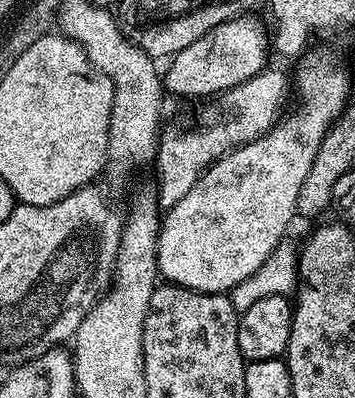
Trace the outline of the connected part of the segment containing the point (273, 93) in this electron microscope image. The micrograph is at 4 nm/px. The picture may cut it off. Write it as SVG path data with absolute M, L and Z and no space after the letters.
M265 69L257 77L222 92L217 99L219 115L207 116L205 123L199 123L196 127L179 127L176 131L164 130L160 134L159 149L153 160L155 175L159 178L157 203L160 208L166 209L181 201L181 197L193 189L204 171L213 166L222 155L254 139L260 139L279 122L288 106L289 75L288 72L286 75L283 71L271 70Z

